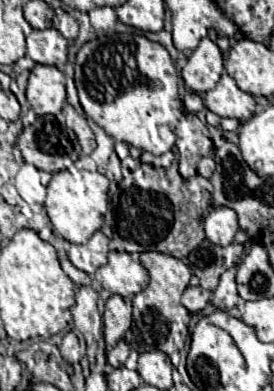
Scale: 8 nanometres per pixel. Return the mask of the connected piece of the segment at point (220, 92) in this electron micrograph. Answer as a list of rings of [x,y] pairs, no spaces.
[[[223,72],[217,86],[205,94],[205,106],[221,118],[237,118],[241,122],[249,120],[257,108],[255,98],[239,90],[227,72]]]

